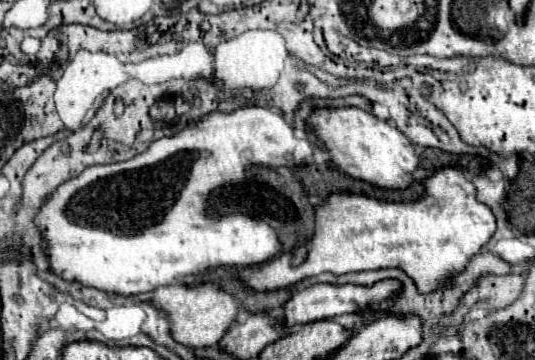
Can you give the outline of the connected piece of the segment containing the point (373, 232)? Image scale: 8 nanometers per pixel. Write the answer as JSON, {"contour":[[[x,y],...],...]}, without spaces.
{"contour":[[[445,167],[433,173],[425,181],[425,197],[413,203],[387,203],[379,199],[371,199],[365,195],[345,195],[335,193],[329,195],[325,207],[317,207],[315,215],[315,235],[309,245],[307,259],[301,265],[291,263],[291,253],[283,253],[259,269],[245,269],[241,279],[249,283],[255,291],[275,291],[289,285],[297,285],[305,277],[315,277],[319,273],[331,271],[335,275],[351,273],[351,271],[369,271],[369,269],[385,269],[385,267],[401,267],[415,283],[421,293],[431,293],[445,287],[457,273],[465,271],[471,257],[479,253],[479,249],[493,237],[497,225],[493,211],[477,201],[477,189],[471,181],[465,179],[461,169]]]}

